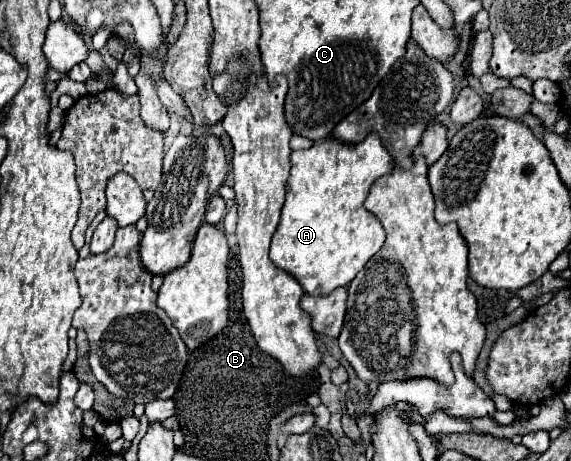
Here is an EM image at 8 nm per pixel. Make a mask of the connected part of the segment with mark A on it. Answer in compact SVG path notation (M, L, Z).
M370 132L358 144L344 144L336 138L326 138L324 142L312 144L308 150L292 152L290 164L292 172L286 182L286 200L278 230L274 232L270 246L270 258L280 270L296 276L306 294L330 294L334 288L350 284L354 276L364 268L364 264L384 246L386 232L376 216L364 208L364 200L374 180L390 174L396 164L390 152L386 152L386 146L382 144L378 132Z

